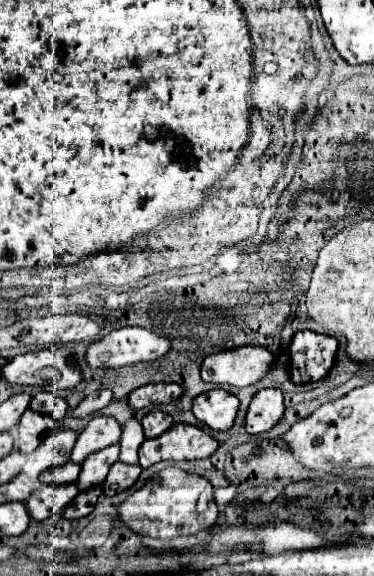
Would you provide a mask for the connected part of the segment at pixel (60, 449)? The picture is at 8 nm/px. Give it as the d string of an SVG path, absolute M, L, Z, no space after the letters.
M58 429L54 433L50 433L46 437L46 441L34 451L36 461L30 467L26 467L26 471L30 475L38 475L48 467L66 463L70 459L70 451L76 443L76 437L78 437L78 433L72 429Z

